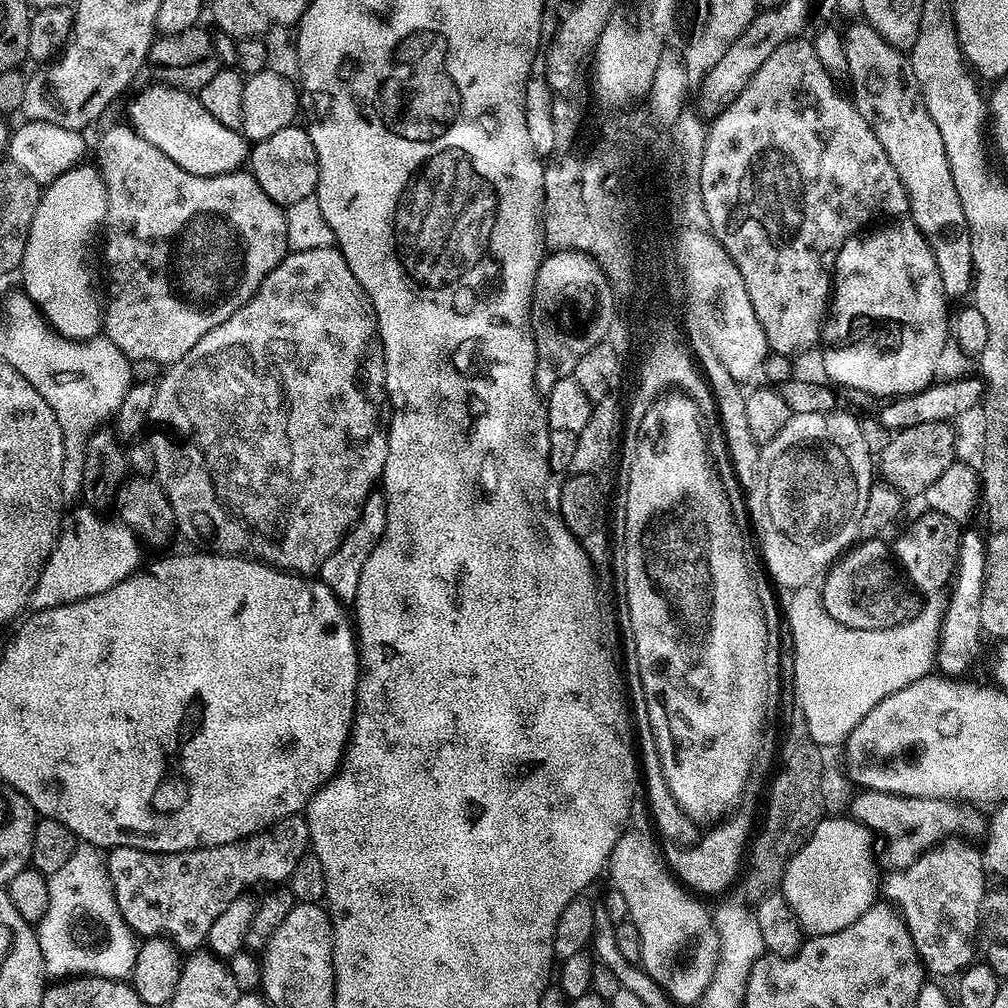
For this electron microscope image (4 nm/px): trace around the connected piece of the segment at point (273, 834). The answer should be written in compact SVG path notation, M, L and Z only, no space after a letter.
M299 815L280 820L270 830L256 832L226 846L196 848L192 852L147 852L141 848L118 846L107 853L106 859L120 916L133 933L140 938L167 938L181 953L191 954L207 941L214 918L218 918L230 902L241 899L247 888L255 884L280 886L288 882L298 862L309 855L311 842L308 821Z

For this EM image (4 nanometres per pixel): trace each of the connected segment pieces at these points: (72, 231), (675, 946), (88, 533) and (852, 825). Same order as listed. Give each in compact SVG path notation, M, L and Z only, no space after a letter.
M81 162L76 167L66 170L66 174L62 174L62 178L58 178L53 184L49 184L43 189L40 201L38 202L38 210L34 214L34 222L30 226L30 234L26 238L26 254L22 258L18 269L18 276L24 279L24 288L22 288L23 295L30 297L32 303L40 309L40 315L47 321L49 328L56 332L57 335L69 341L85 342L97 339L101 335L104 326L104 309L106 304L102 299L101 289L100 292L96 289L100 284L100 276L96 273L96 254L98 258L98 236L96 240L96 231L101 231L102 225L107 218L107 187L104 185L99 167L93 166L92 164L91 166L87 162Z
M625 830L621 834L608 859L606 872L612 875L611 887L626 898L629 921L638 930L638 938L642 942L640 964L646 975L658 982L673 1005L699 1005L720 961L720 935L713 913L704 909L705 901L693 895L676 879L665 853L660 853L659 846L644 832Z
M76 506L67 513L60 535L52 548L50 558L32 591L32 612L78 603L100 596L103 592L123 583L137 571L140 564L141 541L136 533L119 519L107 520L92 506Z
M823 818L809 836L809 840L798 849L785 866L782 891L790 910L796 915L796 921L809 937L834 934L846 930L850 922L862 918L866 910L873 907L875 896L878 896L878 876L876 880L877 861L874 850L870 848L871 833L851 818L829 820Z

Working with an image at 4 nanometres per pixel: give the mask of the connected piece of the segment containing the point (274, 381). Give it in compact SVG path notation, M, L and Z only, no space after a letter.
M333 246L318 250L306 250L305 252L289 251L288 255L284 257L284 261L278 266L274 266L274 270L270 270L270 274L264 279L262 286L258 286L258 290L252 295L250 302L246 302L246 306L234 310L234 314L230 314L230 318L226 318L226 322L222 322L222 326L214 326L214 330L202 334L202 338L198 338L198 342L194 342L192 349L182 359L167 365L165 372L168 373L156 384L154 406L150 406L148 418L153 425L156 423L160 427L160 432L156 432L150 437L156 463L154 476L164 476L164 483L161 485L164 487L166 498L170 498L170 506L174 510L176 519L176 528L179 531L184 531L188 536L193 536L200 543L197 545L203 546L209 552L225 556L247 556L249 560L259 560L274 568L283 568L285 572L295 572L301 576L311 577L313 574L319 573L322 562L326 562L326 558L330 558L330 554L334 554L334 550L340 545L341 538L347 534L352 523L360 516L366 498L381 481L388 453L388 420L386 419L388 391L386 390L384 347L380 341L380 327L376 321L376 311L370 298L362 290L358 278L354 278L354 274L350 274L350 266L346 266L344 255L341 254L339 248Z

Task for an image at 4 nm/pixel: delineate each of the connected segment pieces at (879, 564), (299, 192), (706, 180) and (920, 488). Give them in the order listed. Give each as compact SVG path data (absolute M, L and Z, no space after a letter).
M868 538L857 543L851 550L845 552L823 577L822 587L819 589L823 608L830 618L846 628L882 630L894 623L892 617L894 564L890 559L889 545L887 548L882 541L880 538Z
M299 123L270 134L270 138L255 141L251 145L246 164L266 198L270 198L275 204L287 206L302 202L302 198L310 198L316 191L318 154L314 150L314 142L310 142L307 127Z
M801 38L791 40L766 62L762 62L758 74L750 78L750 82L733 100L715 113L716 120L707 125L707 136L705 138L705 153L702 154L702 168L700 176L702 202L705 203L706 215L710 218L712 235L716 241L724 248L726 254L731 258L738 274L742 276L742 282L746 286L746 294L750 296L750 306L754 306L754 314L758 316L758 322L762 324L762 330L768 339L768 347L773 353L780 356L795 357L799 353L815 349L821 343L822 335L820 331L824 328L824 316L830 312L830 297L834 287L834 269L836 259L842 250L842 246L851 236L863 233L869 227L871 220L876 220L879 216L884 218L900 218L909 211L908 195L906 186L902 184L902 178L898 176L898 170L894 170L890 158L886 158L886 150L882 150L882 142L874 138L874 130L858 114L855 104L847 95L840 93L840 88L836 85L837 77L818 62L818 54L814 50L811 39Z
M934 421L897 431L886 450L878 453L878 466L884 470L883 479L905 498L923 497L926 486L931 486L942 473L957 463L955 452L956 429L951 423Z

